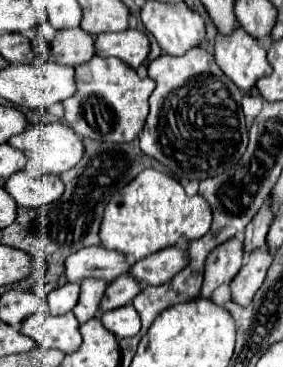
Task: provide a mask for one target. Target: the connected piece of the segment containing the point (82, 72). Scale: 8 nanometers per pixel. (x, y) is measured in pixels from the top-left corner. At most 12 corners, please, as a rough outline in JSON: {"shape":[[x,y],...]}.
{"shape":[[93,56],[75,68],[65,122],[99,142],[131,142],[151,78]]}

